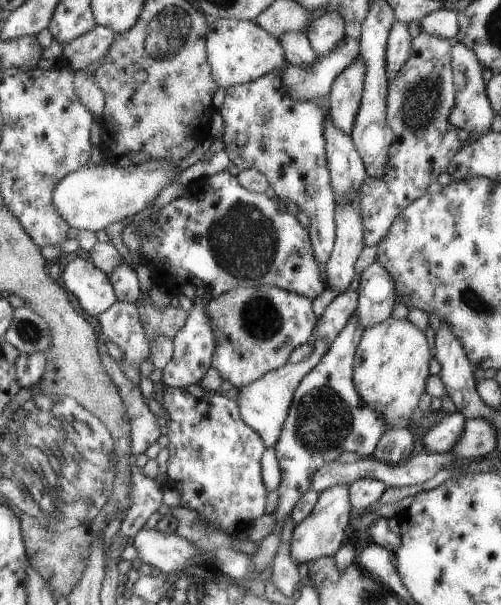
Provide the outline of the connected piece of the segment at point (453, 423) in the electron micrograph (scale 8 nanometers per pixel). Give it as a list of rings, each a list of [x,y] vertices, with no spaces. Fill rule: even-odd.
[[[457,412],[443,414],[435,425],[422,436],[422,444],[429,452],[447,452],[458,441],[465,419]]]

